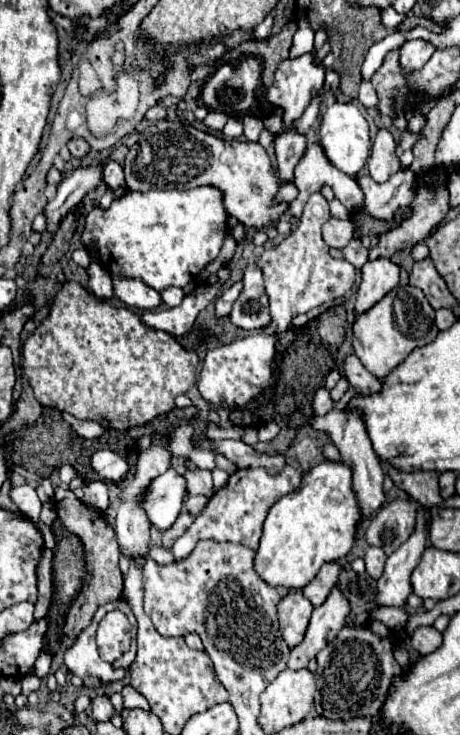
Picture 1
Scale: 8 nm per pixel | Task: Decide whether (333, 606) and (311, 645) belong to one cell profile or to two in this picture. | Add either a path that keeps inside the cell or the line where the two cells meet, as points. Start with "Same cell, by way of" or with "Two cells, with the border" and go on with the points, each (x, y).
Same cell, by way of (320, 626)

